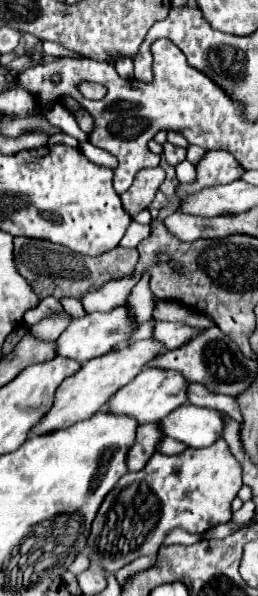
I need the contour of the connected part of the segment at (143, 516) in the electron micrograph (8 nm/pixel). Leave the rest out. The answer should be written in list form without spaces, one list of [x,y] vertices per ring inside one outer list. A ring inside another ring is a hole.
[[[224,438],[208,448],[186,448],[176,456],[166,456],[160,452],[152,454],[152,460],[140,472],[124,474],[118,484],[104,498],[88,536],[86,554],[94,568],[104,568],[110,572],[118,572],[122,566],[130,564],[140,556],[156,556],[164,536],[172,528],[184,528],[188,532],[200,534],[216,524],[224,524],[230,520],[230,502],[236,498],[242,488],[242,466],[232,456]]]

